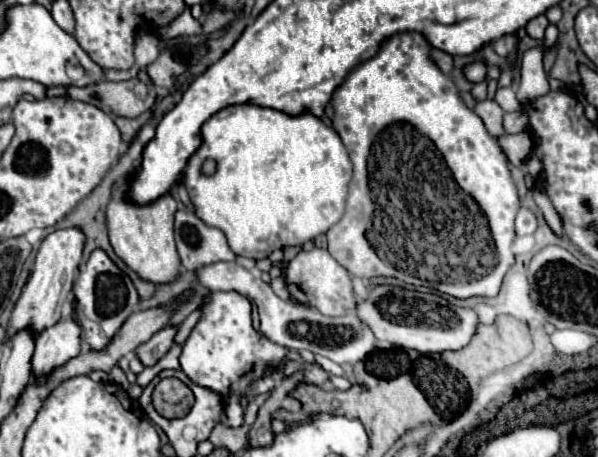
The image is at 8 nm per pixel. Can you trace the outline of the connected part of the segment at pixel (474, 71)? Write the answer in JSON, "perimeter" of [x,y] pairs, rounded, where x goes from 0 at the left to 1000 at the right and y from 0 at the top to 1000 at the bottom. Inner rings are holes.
{"perimeter":[[[789,138],[789,142],[783,142],[776,155],[779,155],[779,168],[783,168],[789,182],[806,177],[809,164],[813,164],[813,147],[809,147],[806,138]]]}

